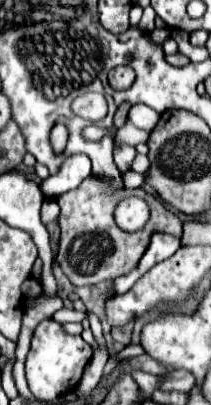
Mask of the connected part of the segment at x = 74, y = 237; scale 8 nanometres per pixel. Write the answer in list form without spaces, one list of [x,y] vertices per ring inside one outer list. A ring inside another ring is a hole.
[[[95,176],[85,178],[79,184],[79,188],[73,188],[57,198],[57,204],[61,206],[61,248],[57,254],[57,262],[75,286],[93,286],[103,280],[115,280],[117,276],[131,272],[131,268],[147,250],[153,232],[181,236],[183,222],[173,222],[173,214],[159,200],[157,216],[151,216],[143,230],[131,234],[119,230],[119,226],[113,220],[113,208],[117,200],[117,190],[113,190],[109,182]]]

